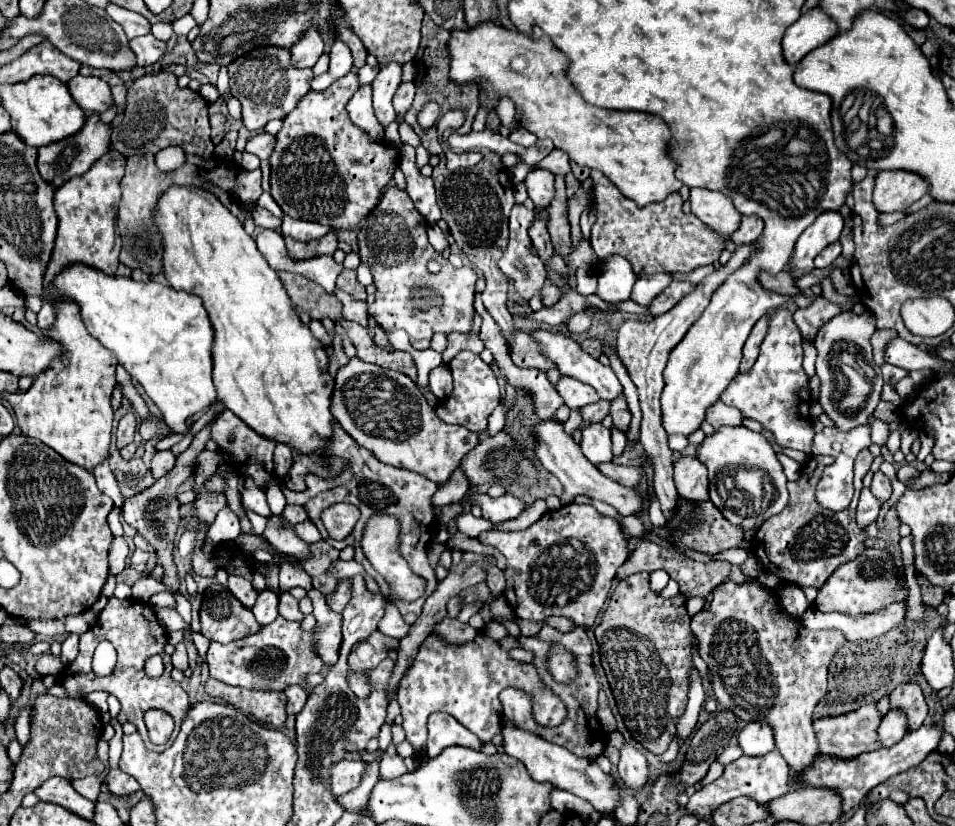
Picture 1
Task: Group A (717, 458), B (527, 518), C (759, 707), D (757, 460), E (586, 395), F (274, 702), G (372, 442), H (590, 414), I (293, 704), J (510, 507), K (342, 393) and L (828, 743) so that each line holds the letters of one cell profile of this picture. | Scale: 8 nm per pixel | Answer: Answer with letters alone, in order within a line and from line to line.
A D
B
C
E
F
G K
H
I
J
L

